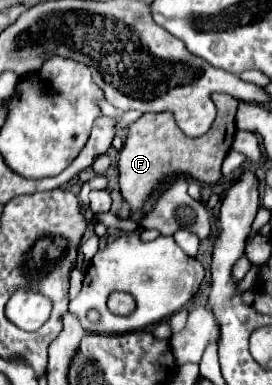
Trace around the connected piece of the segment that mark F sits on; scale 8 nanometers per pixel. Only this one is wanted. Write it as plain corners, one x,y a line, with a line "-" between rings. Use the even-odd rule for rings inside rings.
212,94
212,102
216,104
216,120
204,138
188,138
180,132
174,122
172,112
160,114
142,114
130,128
124,142
124,148
118,158
118,184
122,198
138,210
142,202
152,194
152,188
172,174
190,174
192,178
204,184
216,184
220,180
220,164
230,150
234,136
234,114
238,102
228,94

